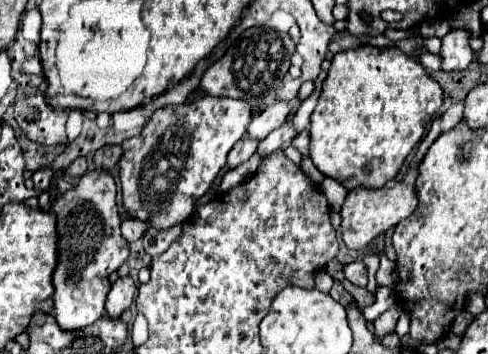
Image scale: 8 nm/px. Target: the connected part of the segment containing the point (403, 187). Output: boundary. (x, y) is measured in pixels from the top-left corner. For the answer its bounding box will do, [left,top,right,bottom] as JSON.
[341,182,417,250]

